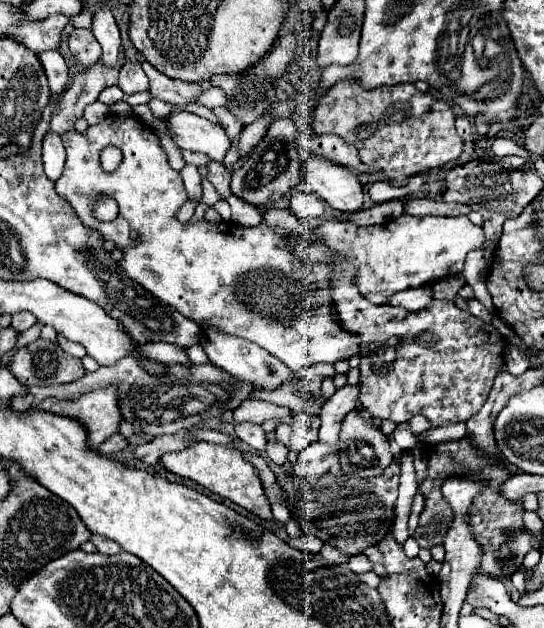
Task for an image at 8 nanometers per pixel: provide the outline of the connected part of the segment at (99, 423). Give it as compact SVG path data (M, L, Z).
M98 388L78 400L44 400L40 408L78 418L86 424L92 448L98 448L104 440L114 436L122 424L122 412L118 412L118 388Z

